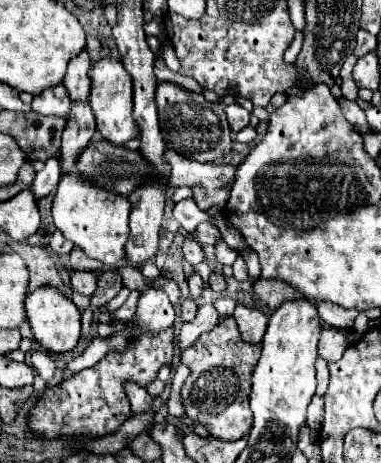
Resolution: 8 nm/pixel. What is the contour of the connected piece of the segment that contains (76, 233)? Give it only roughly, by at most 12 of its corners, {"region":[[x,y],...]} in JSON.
{"region":[[78,174],[60,178],[54,224],[88,258],[108,264],[122,244],[128,198]]}

